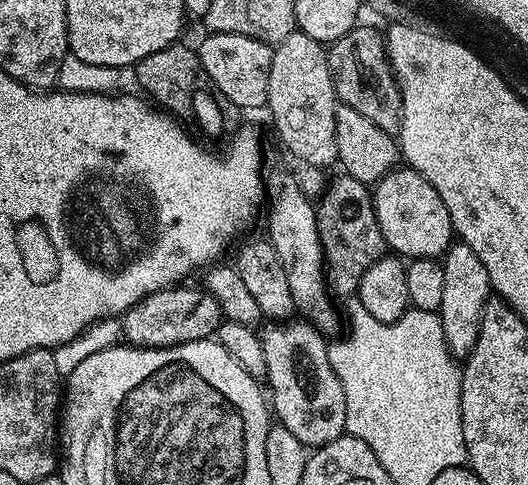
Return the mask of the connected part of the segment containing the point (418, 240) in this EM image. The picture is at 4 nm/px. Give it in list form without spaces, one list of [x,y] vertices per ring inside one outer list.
[[[409,168],[389,170],[379,182],[373,183],[372,193],[380,232],[395,255],[406,260],[438,260],[455,241],[454,225],[448,216],[448,208],[444,208],[444,200],[440,200],[440,192],[436,192],[420,172]]]

